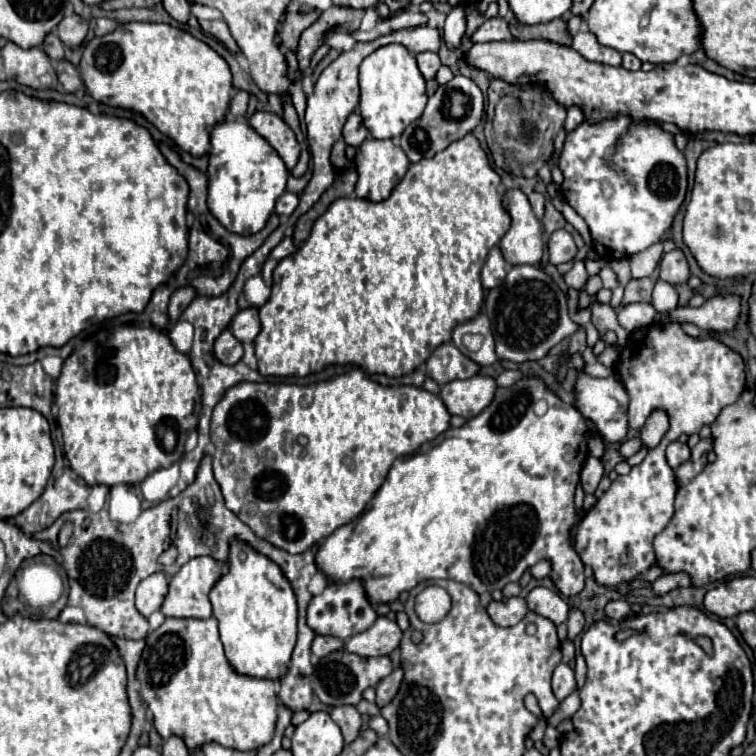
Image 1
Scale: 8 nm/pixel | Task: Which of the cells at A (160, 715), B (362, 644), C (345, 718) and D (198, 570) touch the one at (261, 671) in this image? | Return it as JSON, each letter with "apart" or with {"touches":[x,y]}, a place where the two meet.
{"A":{"touches":[229,661]},"B":"apart","C":"apart","D":{"touches":[211,589]}}

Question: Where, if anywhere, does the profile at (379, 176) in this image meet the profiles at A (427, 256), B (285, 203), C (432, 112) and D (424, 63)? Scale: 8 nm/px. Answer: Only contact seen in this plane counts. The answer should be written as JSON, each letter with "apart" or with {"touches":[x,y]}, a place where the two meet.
{"A":{"touches":[389,193]},"B":"apart","C":{"touches":[403,151]},"D":"apart"}

